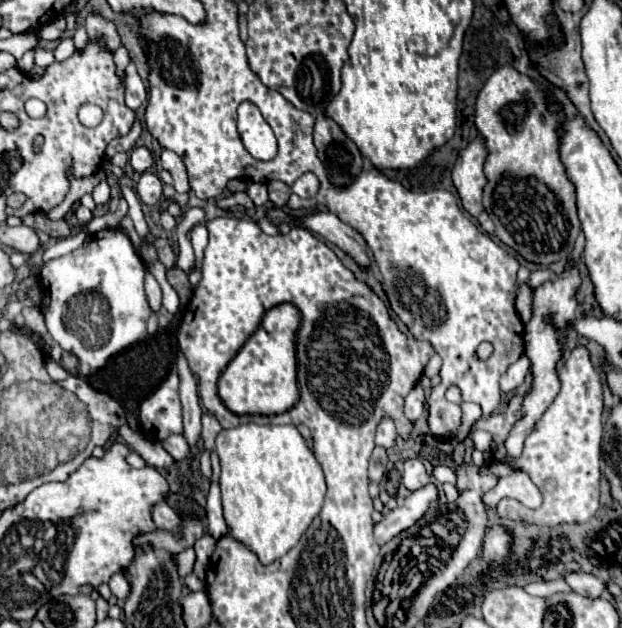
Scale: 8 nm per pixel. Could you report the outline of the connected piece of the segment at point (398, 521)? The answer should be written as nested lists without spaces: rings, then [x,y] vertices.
[[[426,485],[418,491],[414,491],[402,507],[396,507],[392,511],[386,511],[382,521],[374,525],[374,537],[378,541],[378,545],[388,543],[392,537],[396,537],[400,531],[412,527],[430,507],[430,503],[438,497],[438,489],[436,485]]]

